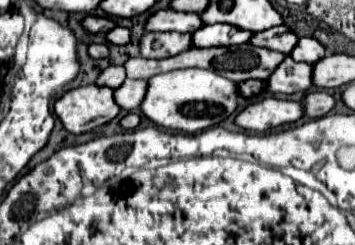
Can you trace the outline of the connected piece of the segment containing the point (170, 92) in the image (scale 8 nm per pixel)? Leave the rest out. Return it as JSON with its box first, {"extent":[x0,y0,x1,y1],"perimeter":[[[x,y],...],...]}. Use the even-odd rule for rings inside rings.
{"extent":[139,68,237,134],"perimeter":[[[185,68],[175,72],[163,72],[147,80],[147,96],[139,110],[157,126],[167,130],[195,134],[199,130],[211,128],[231,116],[237,108],[237,84],[217,76],[215,72],[201,68]]]}

